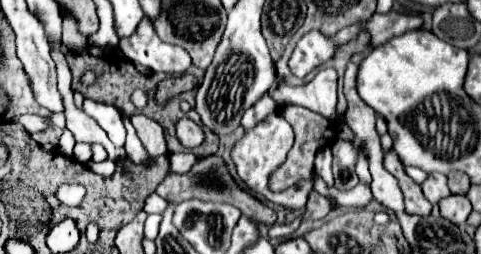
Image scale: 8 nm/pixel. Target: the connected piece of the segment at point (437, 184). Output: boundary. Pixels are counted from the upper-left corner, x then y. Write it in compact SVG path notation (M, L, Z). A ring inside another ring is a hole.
M431 174L431 176L421 184L421 188L423 188L425 198L427 198L431 204L437 204L439 200L451 196L449 186L447 186L447 176L443 176L443 174Z

